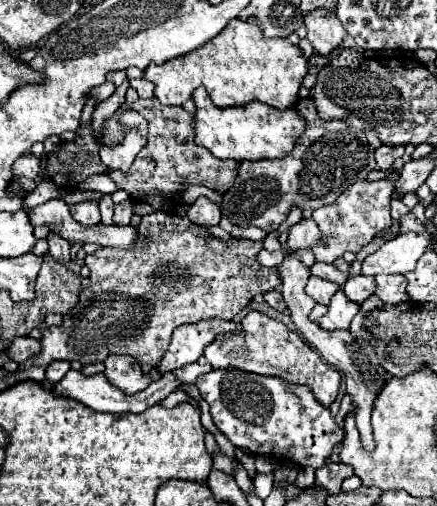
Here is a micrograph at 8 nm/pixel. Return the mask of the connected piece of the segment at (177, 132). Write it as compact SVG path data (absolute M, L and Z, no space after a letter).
M139 98L133 104L123 104L123 108L133 108L143 114L149 122L149 144L137 154L135 162L127 172L113 170L111 180L129 192L131 198L151 204L153 208L173 210L177 204L177 194L187 184L205 184L211 190L223 194L231 180L235 180L235 160L219 160L207 148L195 144L195 120L181 106L165 106L157 98Z

